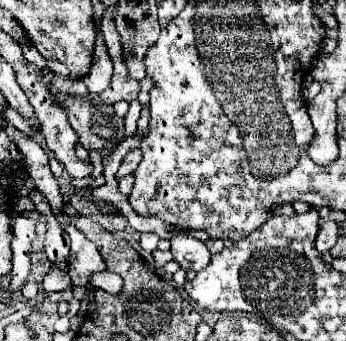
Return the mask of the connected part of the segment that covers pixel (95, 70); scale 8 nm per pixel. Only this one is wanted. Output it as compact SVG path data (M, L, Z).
M96 36L96 48L94 48L94 64L90 68L90 72L82 78L88 86L90 92L98 94L100 90L104 90L108 84L110 84L110 78L112 78L112 60L108 58L108 52L106 52L106 46L104 46L104 38L102 36Z

